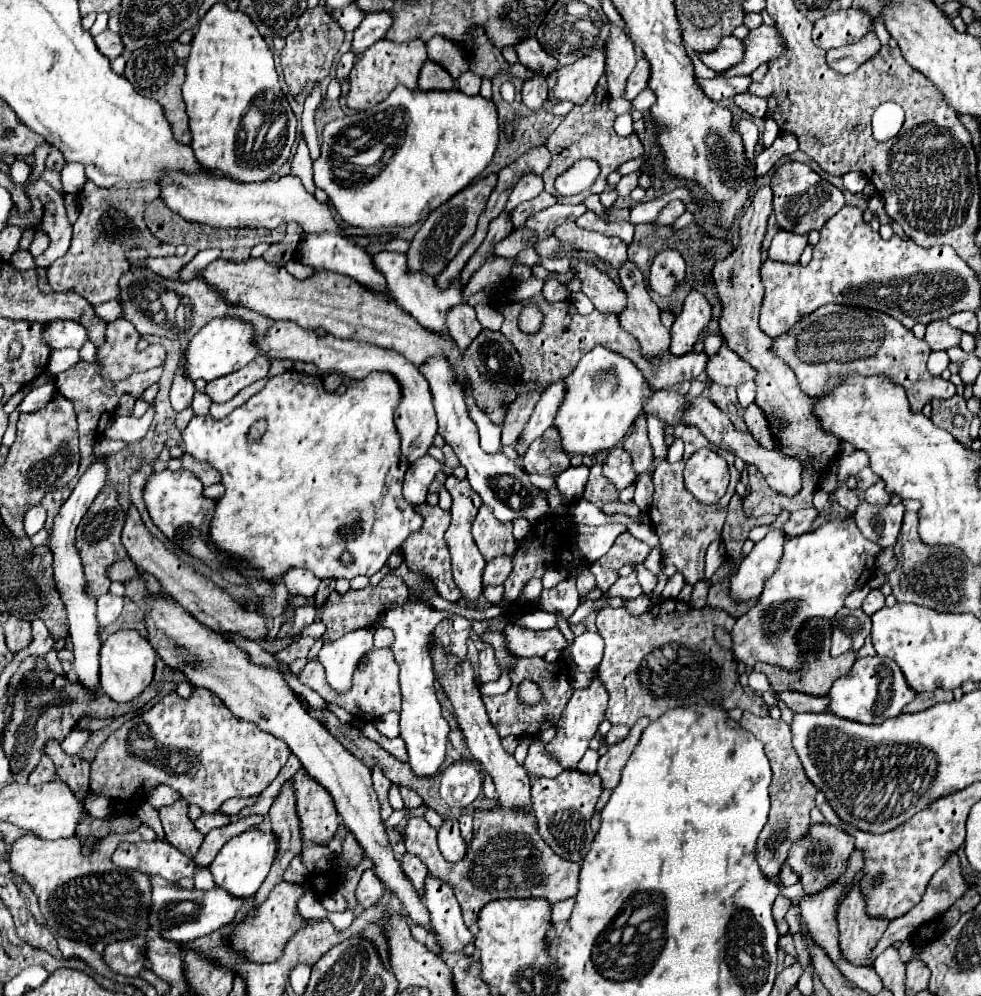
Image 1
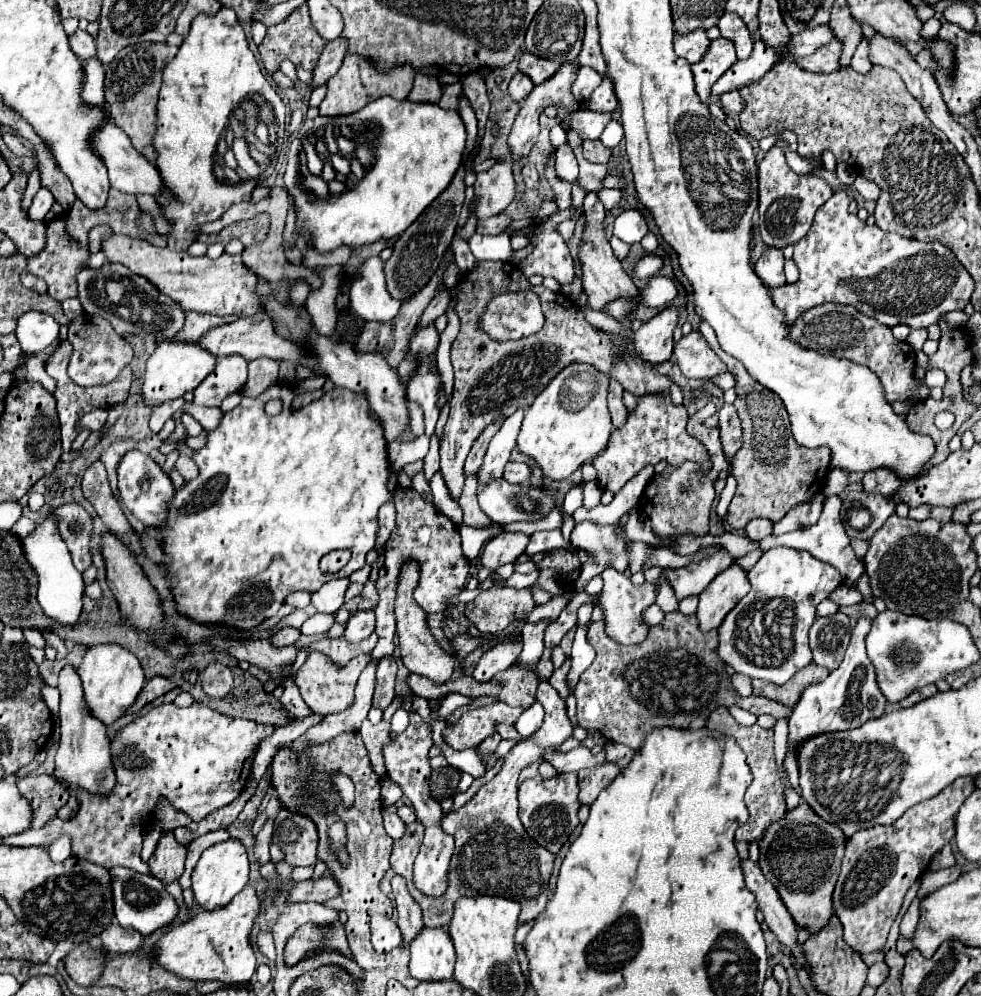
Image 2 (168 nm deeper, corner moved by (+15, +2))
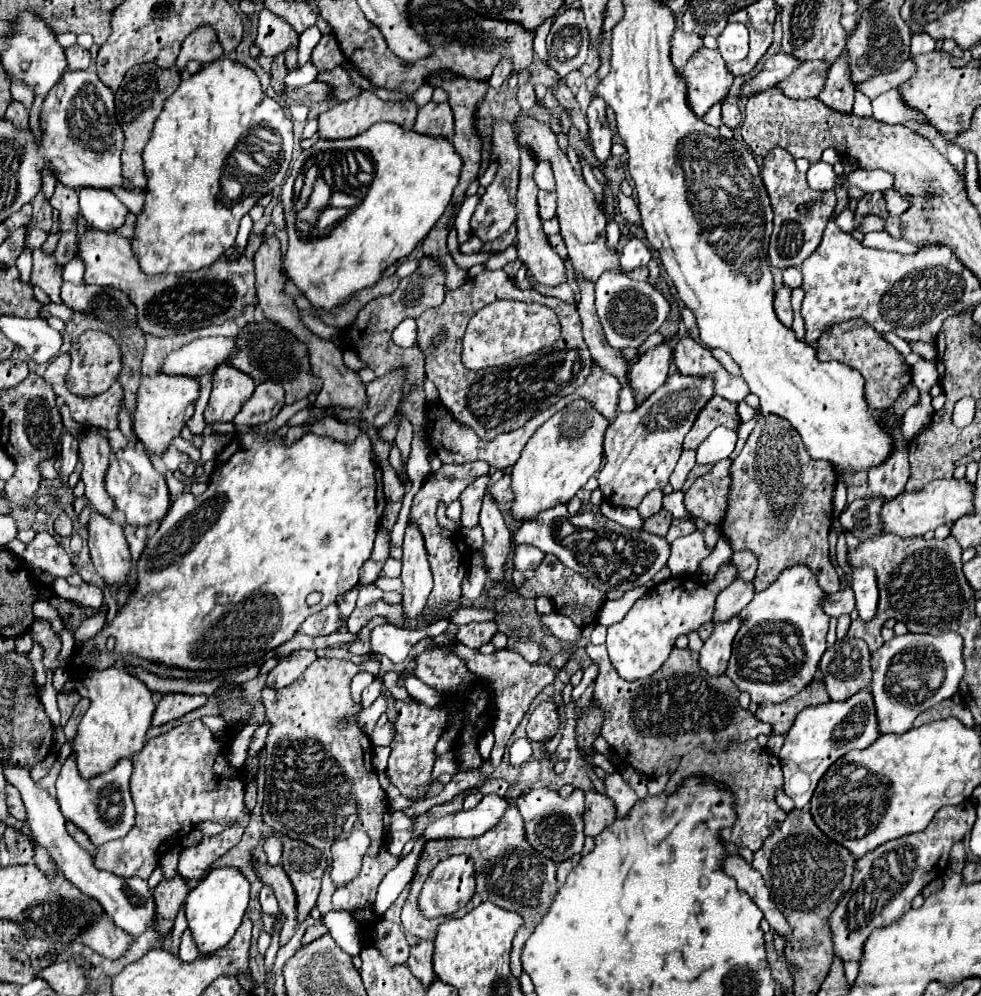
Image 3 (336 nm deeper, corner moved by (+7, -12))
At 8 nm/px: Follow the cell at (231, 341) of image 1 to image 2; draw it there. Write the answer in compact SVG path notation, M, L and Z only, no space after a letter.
M165 340L161 342L151 358L147 360L147 372L143 382L143 400L149 406L155 406L155 402L165 402L171 398L179 398L185 392L193 390L197 384L201 384L209 372L213 372L213 366L217 364L217 358L209 354L207 350L201 350L197 342L177 342L177 340Z

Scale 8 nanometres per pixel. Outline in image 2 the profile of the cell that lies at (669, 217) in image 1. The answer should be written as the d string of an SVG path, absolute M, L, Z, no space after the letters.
M623 210L615 218L615 226L613 226L613 234L617 234L617 238L621 238L627 244L641 242L647 230L649 230L647 220L639 210Z

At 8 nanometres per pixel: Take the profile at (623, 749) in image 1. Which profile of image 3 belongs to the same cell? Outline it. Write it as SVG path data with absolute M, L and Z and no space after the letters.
M595 790L587 792L583 820L585 820L585 836L593 836L593 838L599 836L615 820L613 802Z

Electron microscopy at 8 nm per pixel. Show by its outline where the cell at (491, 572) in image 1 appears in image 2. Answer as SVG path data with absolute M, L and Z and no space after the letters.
M503 532L497 538L491 538L481 552L481 566L487 570L497 570L503 564L515 562L525 546L529 544L529 536L523 532Z

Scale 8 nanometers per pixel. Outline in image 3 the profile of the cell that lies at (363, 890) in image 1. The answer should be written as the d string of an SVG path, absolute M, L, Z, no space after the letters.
M253 860L253 870L257 874L257 878L265 884L265 886L271 886L277 900L279 900L279 906L281 910L287 914L287 922L279 934L279 944L285 946L285 940L293 936L295 928L297 928L297 922L295 922L295 894L293 894L293 888L291 888L291 882L285 874L285 870L277 864L277 866L271 866L267 862L261 862L261 860Z

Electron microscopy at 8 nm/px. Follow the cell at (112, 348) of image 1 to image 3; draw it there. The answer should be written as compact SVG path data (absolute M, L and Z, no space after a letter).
M87 330L83 332L77 342L69 348L69 356L71 356L71 368L65 374L65 382L67 388L75 394L75 396L97 396L101 392L105 392L113 380L119 376L121 370L121 350L115 344L115 340L105 334L105 332L95 332L95 330Z

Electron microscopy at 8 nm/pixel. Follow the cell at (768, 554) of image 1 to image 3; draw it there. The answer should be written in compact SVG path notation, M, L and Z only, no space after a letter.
M735 616L725 624L715 624L715 632L703 644L699 652L699 664L709 676L723 676L731 658L731 642L741 626L741 620Z

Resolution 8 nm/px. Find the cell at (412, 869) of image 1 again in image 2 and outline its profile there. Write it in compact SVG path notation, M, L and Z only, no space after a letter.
M395 874L391 878L391 886L393 886L393 896L395 896L395 908L399 912L399 920L397 920L397 926L403 934L403 944L409 944L417 932L423 928L423 922L421 922L421 906L417 906L417 902L413 902L409 890L407 890L407 884L405 880Z

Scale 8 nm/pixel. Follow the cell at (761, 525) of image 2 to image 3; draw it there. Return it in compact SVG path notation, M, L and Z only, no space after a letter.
M735 552L727 564L735 566L737 568L737 580L745 580L745 582L751 582L755 578L755 570L757 570L757 558L751 554L751 552Z

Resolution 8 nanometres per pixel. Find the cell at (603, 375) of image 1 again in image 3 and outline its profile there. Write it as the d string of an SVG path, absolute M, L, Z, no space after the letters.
M575 400L551 416L525 444L519 460L511 470L511 518L515 524L537 518L539 512L557 504L567 504L579 488L601 468L603 436L609 420L603 418L589 402Z

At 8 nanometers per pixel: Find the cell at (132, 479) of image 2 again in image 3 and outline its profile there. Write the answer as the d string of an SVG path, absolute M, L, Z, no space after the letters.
M125 448L117 452L109 460L109 468L105 474L107 494L113 498L115 506L127 516L127 524L131 526L147 526L155 520L161 520L169 510L169 492L165 478L153 468L149 456L137 448Z

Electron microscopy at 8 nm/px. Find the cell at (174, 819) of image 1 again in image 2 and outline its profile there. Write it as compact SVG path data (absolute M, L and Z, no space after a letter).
M163 832L163 836L159 838L157 848L149 860L151 874L155 874L155 878L159 878L167 884L183 874L185 858L187 858L187 846L179 844L175 840L173 832Z

